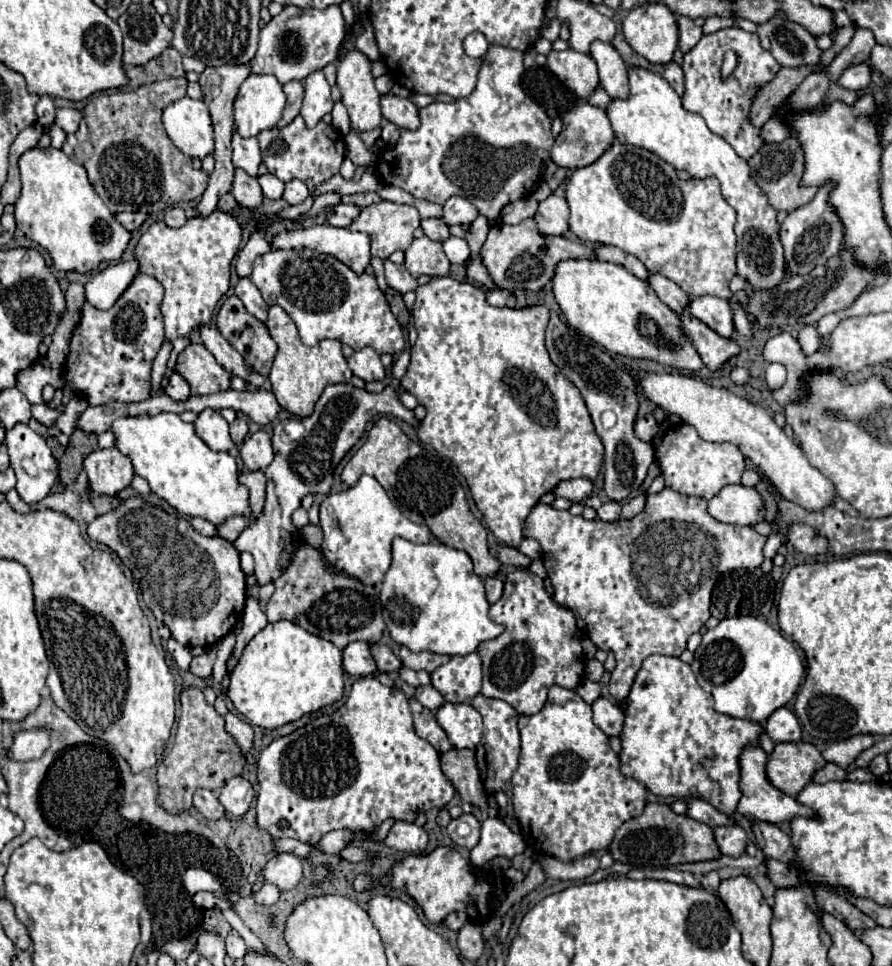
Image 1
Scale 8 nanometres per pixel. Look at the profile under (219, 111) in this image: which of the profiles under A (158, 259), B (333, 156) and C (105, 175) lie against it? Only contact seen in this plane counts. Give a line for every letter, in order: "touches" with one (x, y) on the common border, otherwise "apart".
A: touches (207, 215)
B: apart
C: touches (206, 186)

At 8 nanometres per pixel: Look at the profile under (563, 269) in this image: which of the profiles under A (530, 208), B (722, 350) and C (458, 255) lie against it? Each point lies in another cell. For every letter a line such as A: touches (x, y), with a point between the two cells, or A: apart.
A: apart
B: touches (690, 341)
C: apart

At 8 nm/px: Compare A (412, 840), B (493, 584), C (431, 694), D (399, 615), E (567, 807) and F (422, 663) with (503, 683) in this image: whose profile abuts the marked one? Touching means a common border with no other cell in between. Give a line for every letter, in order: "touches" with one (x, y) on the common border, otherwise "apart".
A: apart
B: touches (502, 592)
C: apart
D: touches (496, 623)
E: touches (547, 697)
F: apart

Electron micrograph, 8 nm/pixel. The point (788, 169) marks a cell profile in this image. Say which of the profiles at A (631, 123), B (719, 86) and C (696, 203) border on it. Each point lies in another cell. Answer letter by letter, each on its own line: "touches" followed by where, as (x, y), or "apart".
A: touches (760, 187)
B: touches (757, 151)
C: apart

